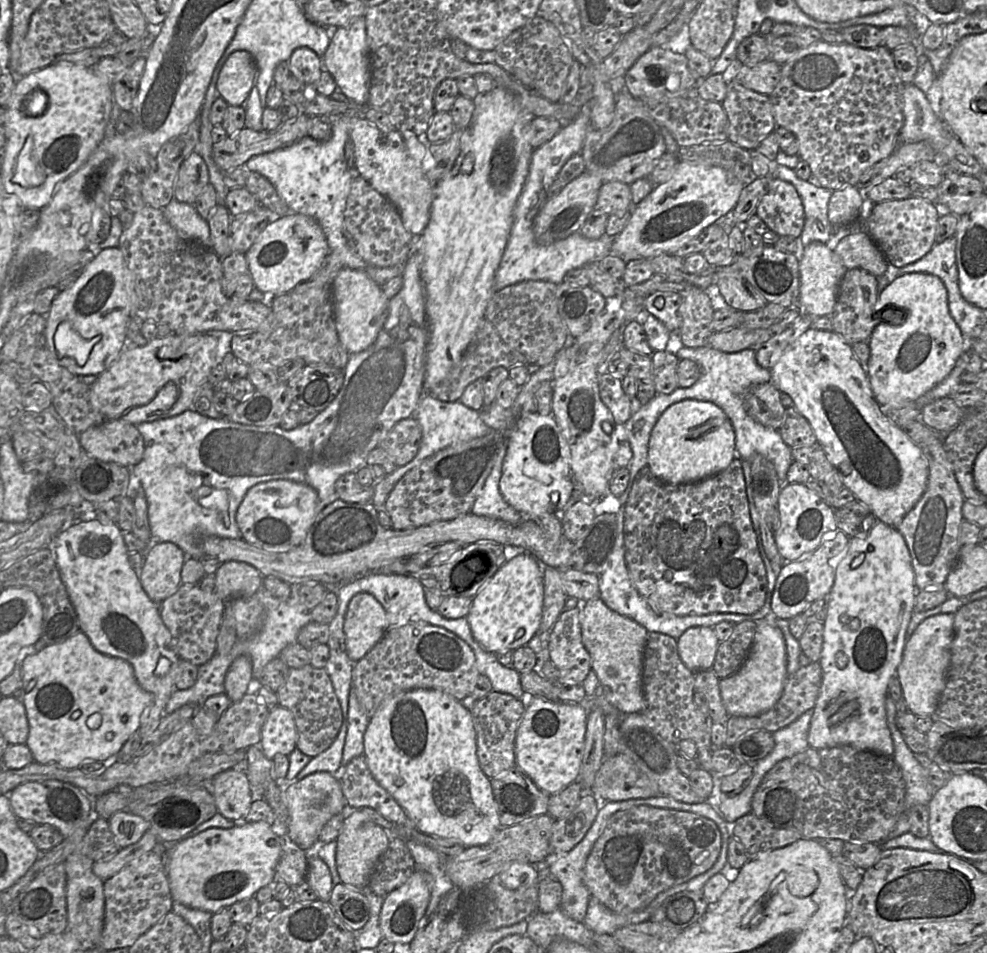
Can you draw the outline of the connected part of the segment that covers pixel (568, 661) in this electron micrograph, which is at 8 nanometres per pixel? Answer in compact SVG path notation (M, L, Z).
M575 607L563 610L550 632L548 645L550 660L559 671L561 682L583 683L588 673L592 670L591 657L582 641L581 610Z

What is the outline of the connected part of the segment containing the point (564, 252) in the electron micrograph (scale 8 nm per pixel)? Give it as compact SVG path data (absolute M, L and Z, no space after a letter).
M586 105L580 108L579 114L573 121L563 124L560 131L550 141L533 150L528 175L514 208L512 228L495 274L494 292L528 280L560 284L568 271L585 267L592 262L599 262L611 254L614 239L612 237L589 239L577 232L552 244L541 245L535 240L533 232L534 219L548 200L550 186L558 177L564 164L572 156L581 153L586 134L590 128L590 108L589 105Z

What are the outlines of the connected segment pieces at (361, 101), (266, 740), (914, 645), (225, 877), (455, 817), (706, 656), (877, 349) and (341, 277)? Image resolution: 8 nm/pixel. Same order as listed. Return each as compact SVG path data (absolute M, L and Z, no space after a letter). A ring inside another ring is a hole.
M365 16L354 20L350 25L331 31L331 41L323 56L323 67L334 78L338 90L350 101L366 107L369 100L370 58L367 45Z
M269 707L258 744L264 755L273 759L276 754L289 756L296 748L297 730L292 713L285 707Z
M942 613L923 620L905 642L901 662L896 669L902 697L908 711L917 717L931 717L945 686L953 640L954 614Z
M264 821L236 823L231 828L208 828L172 844L166 853L166 875L173 901L212 914L235 902L252 897L263 886L275 882L275 868L281 854L279 832Z
M419 688L386 699L370 717L363 755L373 777L400 804L410 824L419 831L458 839L465 847L472 847L489 843L502 827L491 779L483 773L478 761L471 712L453 696L438 689Z
M691 627L677 639L678 654L693 673L710 670L719 643L712 627Z
M909 272L895 276L879 293L868 346L870 358L866 372L874 397L883 407L890 403L913 402L944 380L967 348L967 340L949 312L947 289L942 280L928 273Z
M343 267L332 280L332 296L339 342L350 354L366 350L375 342L386 322L391 299L385 296L382 286L378 285L365 272L348 267Z

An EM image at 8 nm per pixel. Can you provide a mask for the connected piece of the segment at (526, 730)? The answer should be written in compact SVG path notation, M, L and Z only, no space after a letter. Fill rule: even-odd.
M534 696L526 707L515 740L516 766L548 795L577 781L581 769L588 709L579 703L550 702Z

